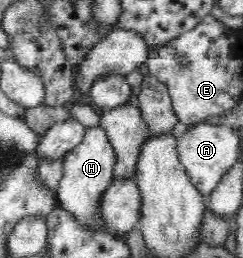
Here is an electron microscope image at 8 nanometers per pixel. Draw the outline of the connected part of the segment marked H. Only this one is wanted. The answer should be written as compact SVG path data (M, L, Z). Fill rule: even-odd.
M100 126L86 127L83 141L70 150L63 159L63 176L56 192L59 207L70 213L82 229L90 230L92 233L111 234L109 224L102 215L102 198L115 180L117 152L113 143L109 142L106 131Z

